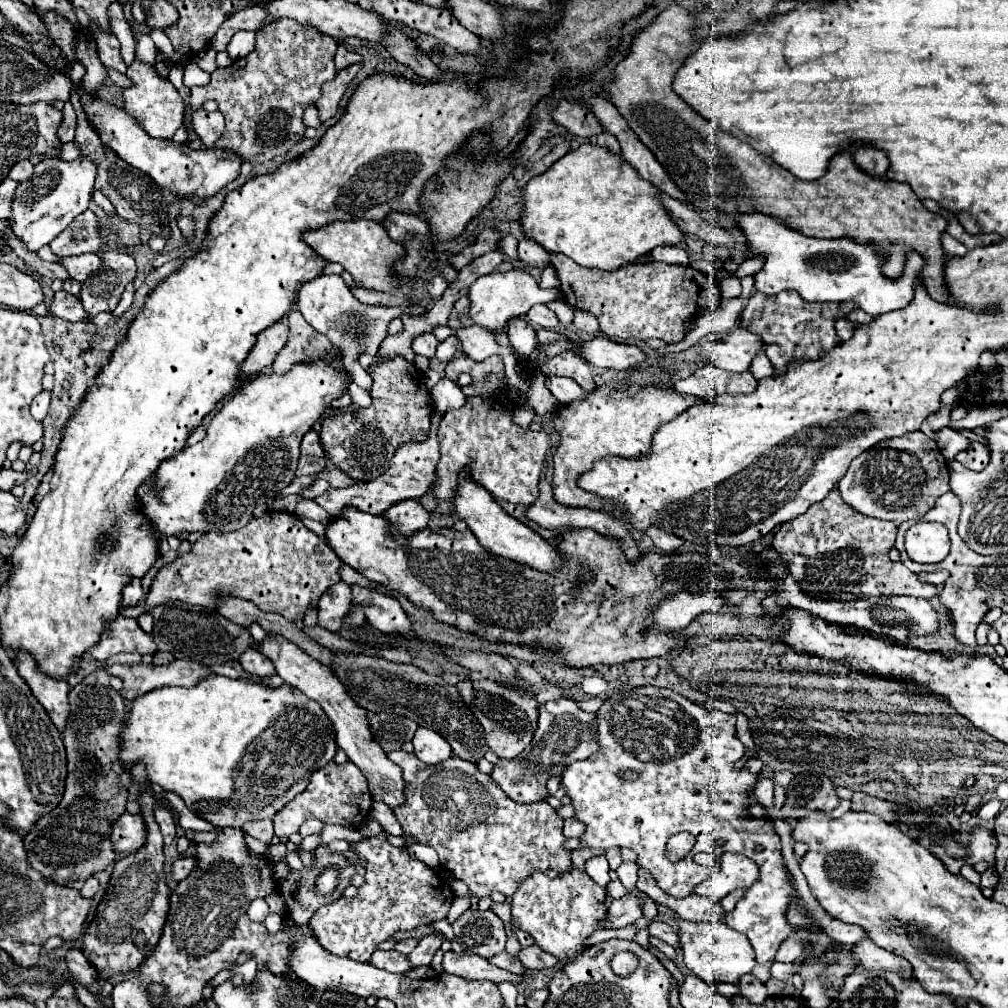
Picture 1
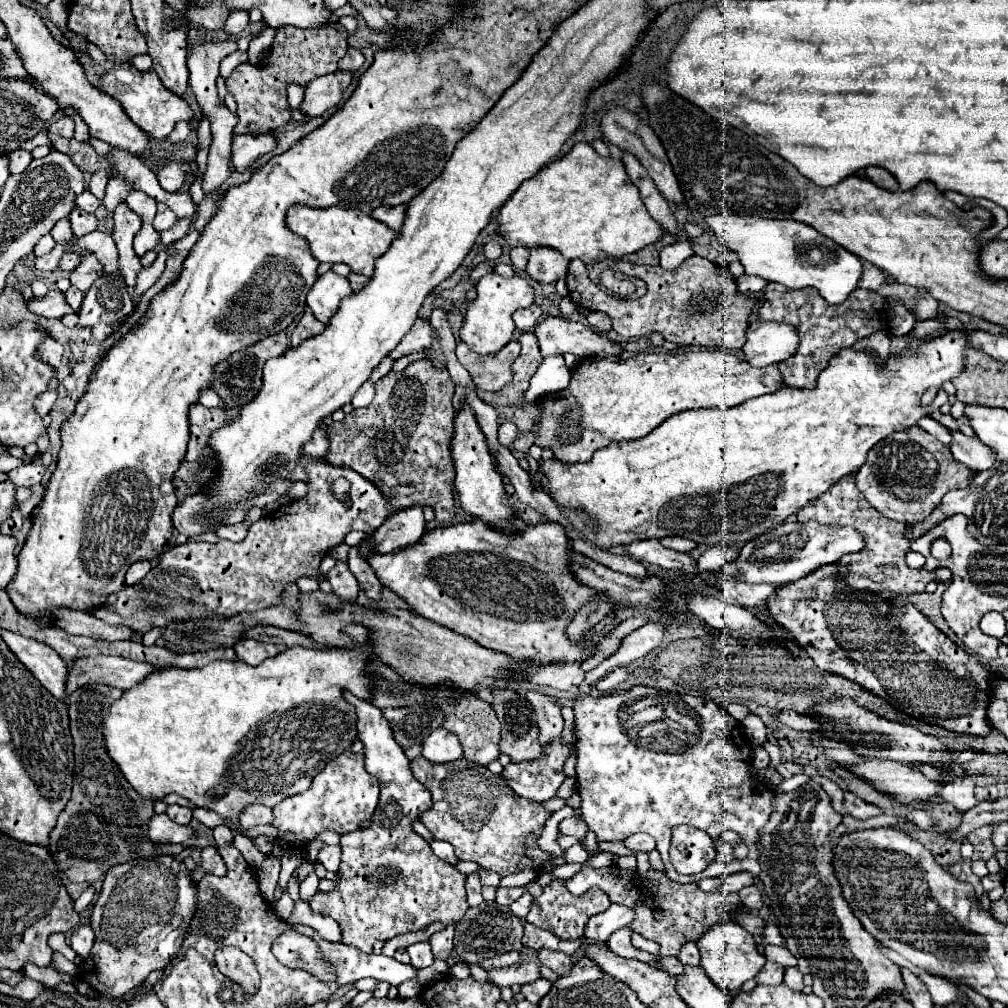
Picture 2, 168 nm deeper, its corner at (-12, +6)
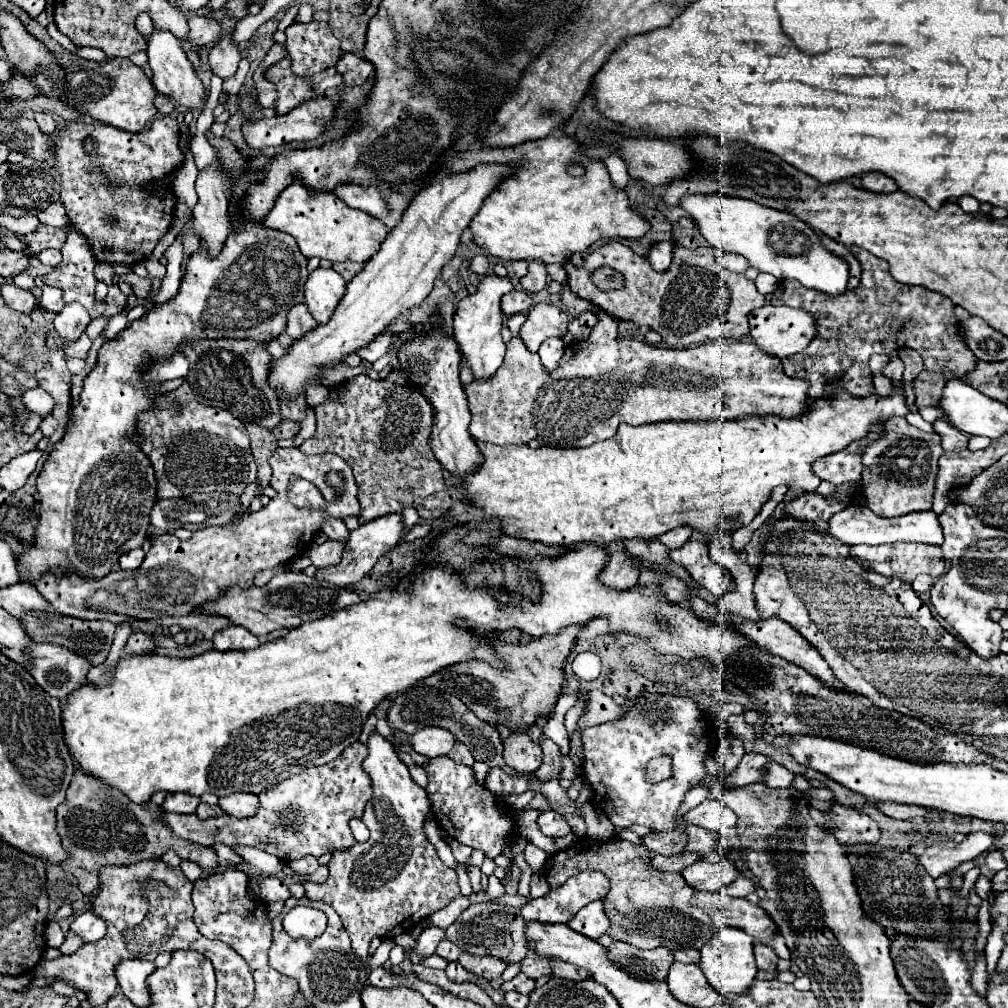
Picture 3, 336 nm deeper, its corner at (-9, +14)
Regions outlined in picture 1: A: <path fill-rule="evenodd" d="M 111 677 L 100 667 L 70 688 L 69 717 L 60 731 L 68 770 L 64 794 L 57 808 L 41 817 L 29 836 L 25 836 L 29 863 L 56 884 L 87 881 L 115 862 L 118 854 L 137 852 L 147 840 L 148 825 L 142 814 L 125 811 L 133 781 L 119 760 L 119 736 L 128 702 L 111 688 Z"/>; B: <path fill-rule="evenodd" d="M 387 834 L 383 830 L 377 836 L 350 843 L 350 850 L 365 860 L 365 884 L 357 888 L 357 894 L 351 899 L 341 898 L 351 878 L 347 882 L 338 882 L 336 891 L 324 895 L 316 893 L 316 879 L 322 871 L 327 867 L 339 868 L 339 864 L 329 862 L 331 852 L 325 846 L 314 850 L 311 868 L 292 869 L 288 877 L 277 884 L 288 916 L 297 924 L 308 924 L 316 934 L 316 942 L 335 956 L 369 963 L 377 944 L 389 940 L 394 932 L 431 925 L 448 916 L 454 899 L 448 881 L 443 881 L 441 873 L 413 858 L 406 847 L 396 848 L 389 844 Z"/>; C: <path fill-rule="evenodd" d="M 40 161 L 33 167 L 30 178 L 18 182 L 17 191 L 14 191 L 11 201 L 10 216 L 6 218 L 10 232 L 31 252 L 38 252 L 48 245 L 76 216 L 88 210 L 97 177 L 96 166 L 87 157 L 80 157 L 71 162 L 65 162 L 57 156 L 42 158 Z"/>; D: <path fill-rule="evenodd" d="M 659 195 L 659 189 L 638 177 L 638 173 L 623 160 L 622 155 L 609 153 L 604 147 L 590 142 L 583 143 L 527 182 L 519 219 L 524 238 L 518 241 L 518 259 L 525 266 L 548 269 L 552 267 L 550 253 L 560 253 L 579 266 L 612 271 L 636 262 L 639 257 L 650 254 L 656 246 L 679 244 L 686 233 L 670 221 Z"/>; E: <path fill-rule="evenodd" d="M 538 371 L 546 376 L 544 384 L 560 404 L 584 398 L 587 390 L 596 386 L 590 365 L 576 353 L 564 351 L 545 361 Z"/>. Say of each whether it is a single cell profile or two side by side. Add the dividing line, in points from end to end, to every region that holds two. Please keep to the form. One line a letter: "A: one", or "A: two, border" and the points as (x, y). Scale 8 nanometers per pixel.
A: two, border (125, 812), (110, 828), (109, 839), (112, 847), (118, 853)
B: two, border (340, 898), (320, 905), (312, 913), (308, 923)
C: one
D: two, border (524, 237), (536, 241), (550, 252)
E: two, border (545, 375), (565, 375), (574, 379), (586, 390)

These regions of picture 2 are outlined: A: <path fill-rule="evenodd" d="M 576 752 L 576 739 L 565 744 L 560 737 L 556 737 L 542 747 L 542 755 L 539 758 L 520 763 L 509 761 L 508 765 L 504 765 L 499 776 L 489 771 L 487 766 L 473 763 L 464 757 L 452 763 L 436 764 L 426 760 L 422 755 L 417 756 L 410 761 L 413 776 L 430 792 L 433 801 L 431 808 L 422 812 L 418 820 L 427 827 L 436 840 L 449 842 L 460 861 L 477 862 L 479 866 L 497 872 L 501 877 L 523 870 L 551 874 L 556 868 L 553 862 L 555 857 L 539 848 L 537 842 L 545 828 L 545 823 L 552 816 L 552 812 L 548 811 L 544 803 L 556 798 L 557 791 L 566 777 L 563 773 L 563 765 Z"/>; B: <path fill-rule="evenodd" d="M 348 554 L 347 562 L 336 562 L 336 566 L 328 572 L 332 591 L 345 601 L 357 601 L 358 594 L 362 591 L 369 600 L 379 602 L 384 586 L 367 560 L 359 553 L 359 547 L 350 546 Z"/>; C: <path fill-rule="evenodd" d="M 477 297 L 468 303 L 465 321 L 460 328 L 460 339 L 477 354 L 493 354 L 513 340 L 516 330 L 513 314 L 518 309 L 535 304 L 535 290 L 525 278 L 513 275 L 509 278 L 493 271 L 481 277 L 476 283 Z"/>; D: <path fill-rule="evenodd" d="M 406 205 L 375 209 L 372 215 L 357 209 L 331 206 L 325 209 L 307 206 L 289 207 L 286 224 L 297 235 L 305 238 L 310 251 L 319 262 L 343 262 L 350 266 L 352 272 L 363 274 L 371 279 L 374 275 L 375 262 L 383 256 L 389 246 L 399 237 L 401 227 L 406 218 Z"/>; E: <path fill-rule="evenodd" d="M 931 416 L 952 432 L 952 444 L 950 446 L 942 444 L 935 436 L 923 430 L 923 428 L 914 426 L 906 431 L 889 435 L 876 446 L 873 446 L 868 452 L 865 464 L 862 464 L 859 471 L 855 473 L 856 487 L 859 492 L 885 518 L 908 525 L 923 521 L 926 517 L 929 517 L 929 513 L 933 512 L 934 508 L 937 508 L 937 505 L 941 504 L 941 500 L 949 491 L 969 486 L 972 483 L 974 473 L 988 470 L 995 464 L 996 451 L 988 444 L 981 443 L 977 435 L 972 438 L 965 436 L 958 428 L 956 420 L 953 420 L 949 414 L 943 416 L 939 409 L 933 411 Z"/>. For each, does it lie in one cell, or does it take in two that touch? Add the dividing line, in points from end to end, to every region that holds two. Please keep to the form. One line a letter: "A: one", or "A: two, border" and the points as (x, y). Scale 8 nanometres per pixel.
A: two, border (502, 775), (505, 782), (518, 795), (543, 803)
B: two, border (346, 562), (354, 576), (360, 590)
C: one
D: two, border (371, 215), (385, 223), (399, 232)
E: two, border (950, 446), (949, 451), (973, 473)

